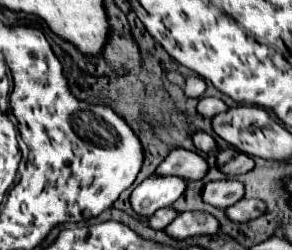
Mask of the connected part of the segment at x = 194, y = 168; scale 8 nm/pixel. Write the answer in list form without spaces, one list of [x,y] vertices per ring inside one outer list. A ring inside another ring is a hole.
[[[172,149],[154,173],[162,177],[172,175],[172,177],[182,177],[186,181],[196,181],[208,173],[208,163],[196,151]]]

